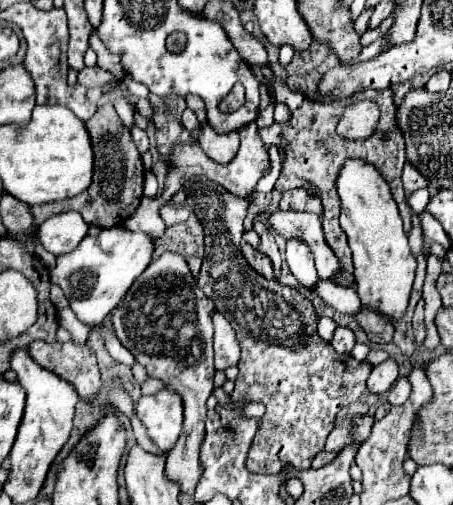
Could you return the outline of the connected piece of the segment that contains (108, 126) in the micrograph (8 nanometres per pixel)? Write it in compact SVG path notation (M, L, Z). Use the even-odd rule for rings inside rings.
M113 104L99 106L95 116L87 120L85 126L89 130L91 146L95 152L95 174L93 174L91 186L87 188L87 192L81 192L73 198L43 204L43 206L33 206L31 216L35 220L35 226L29 234L33 234L35 228L39 228L39 224L43 224L47 218L67 210L79 212L87 224L93 224L99 228L113 228L123 224L139 206L139 200L143 196L143 162L129 134L129 128L123 126Z

